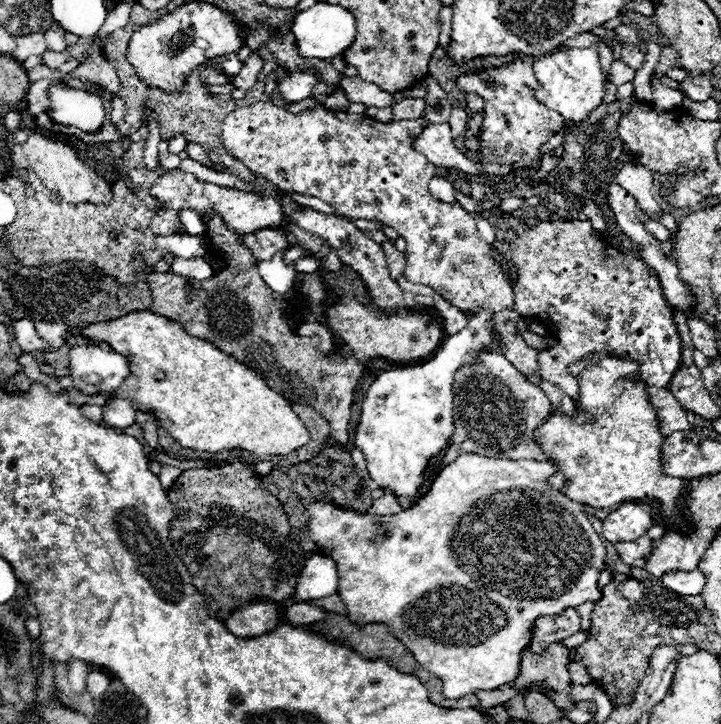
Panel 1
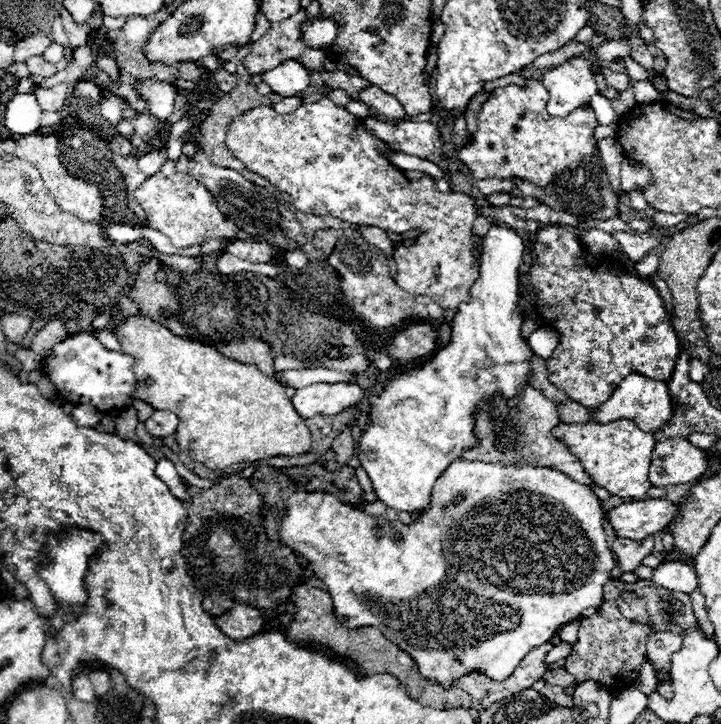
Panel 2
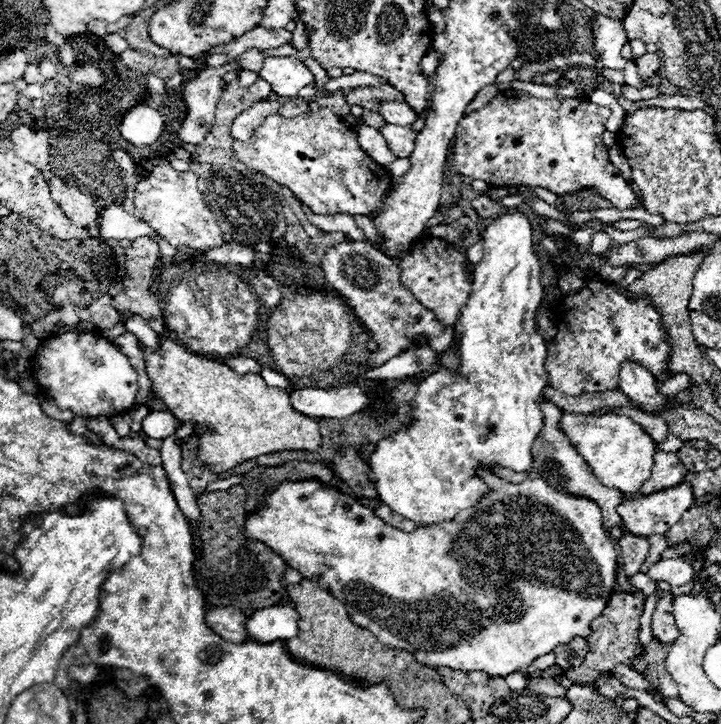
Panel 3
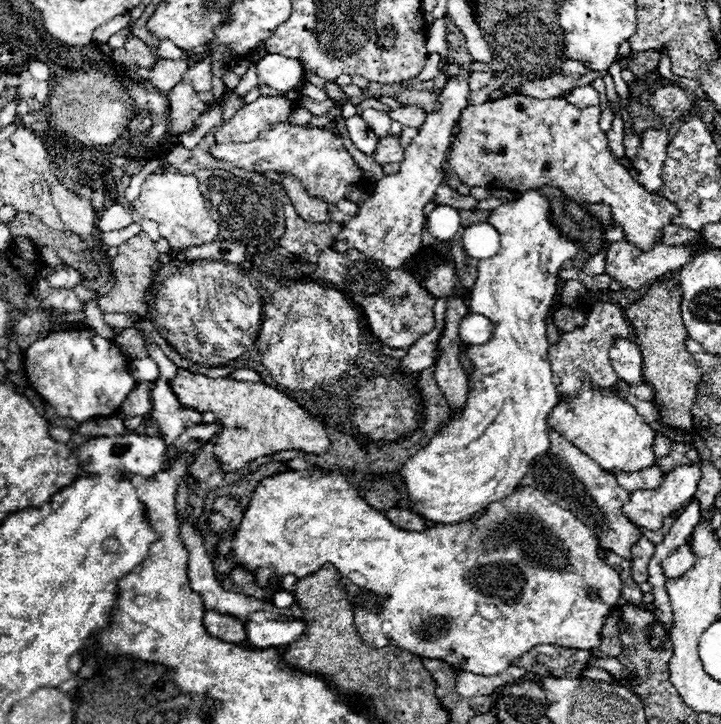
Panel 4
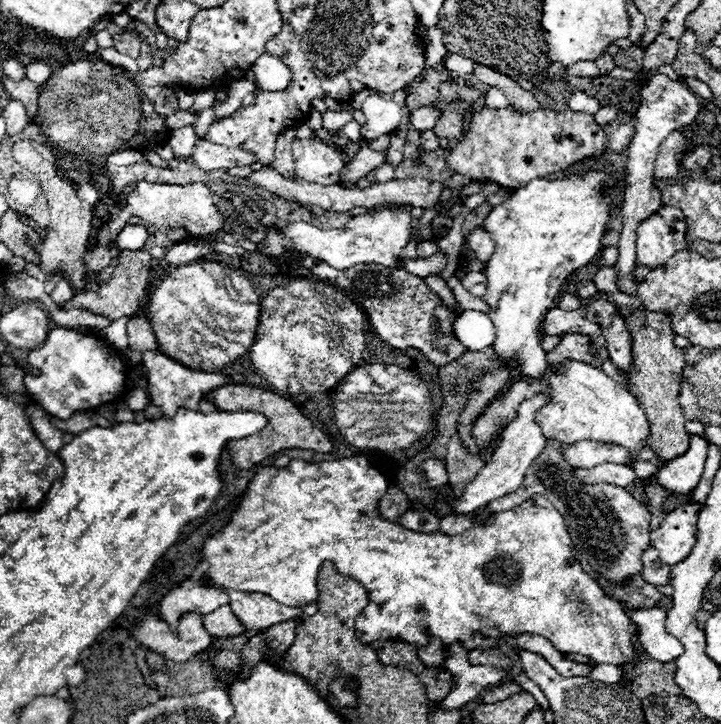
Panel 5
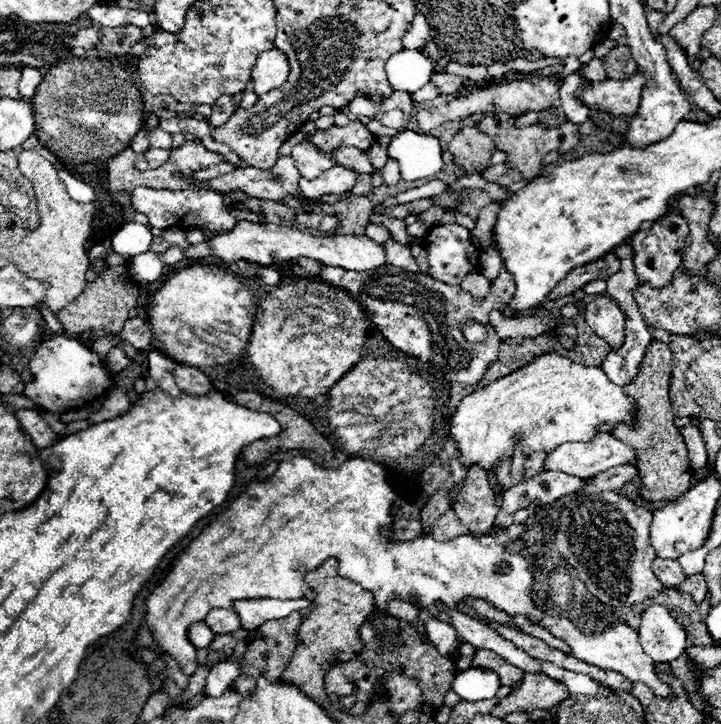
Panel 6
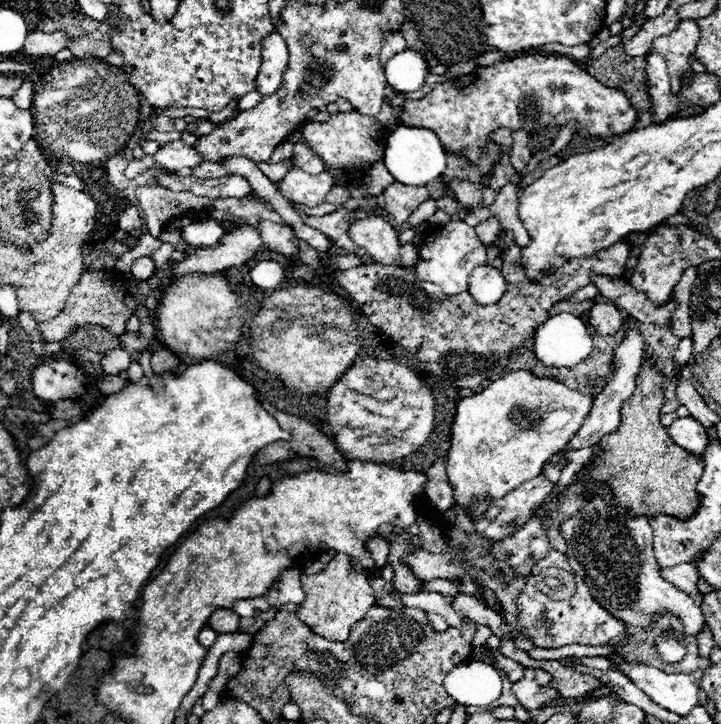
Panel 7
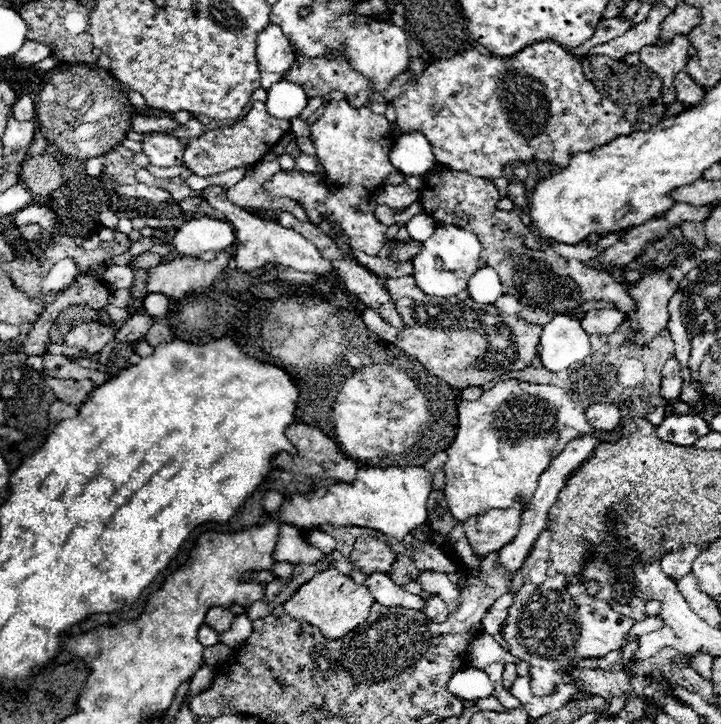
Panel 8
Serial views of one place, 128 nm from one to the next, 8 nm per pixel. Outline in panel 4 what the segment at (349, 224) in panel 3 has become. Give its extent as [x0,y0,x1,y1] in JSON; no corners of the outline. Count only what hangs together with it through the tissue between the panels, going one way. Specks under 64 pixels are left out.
[278,174,330,222]

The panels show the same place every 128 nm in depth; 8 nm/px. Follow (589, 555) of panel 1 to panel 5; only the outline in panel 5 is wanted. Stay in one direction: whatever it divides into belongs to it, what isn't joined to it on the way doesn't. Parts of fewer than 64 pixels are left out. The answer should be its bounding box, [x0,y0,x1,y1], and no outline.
[160,456,640,666]

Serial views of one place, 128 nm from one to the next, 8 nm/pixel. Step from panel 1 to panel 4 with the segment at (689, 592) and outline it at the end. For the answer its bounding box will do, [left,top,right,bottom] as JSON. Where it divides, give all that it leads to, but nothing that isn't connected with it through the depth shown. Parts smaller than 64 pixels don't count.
[662,542,694,578]

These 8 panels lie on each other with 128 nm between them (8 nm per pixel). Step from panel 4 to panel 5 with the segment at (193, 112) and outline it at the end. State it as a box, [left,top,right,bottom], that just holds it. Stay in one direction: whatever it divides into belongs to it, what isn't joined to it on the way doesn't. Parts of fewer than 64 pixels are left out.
[166,110,196,130]

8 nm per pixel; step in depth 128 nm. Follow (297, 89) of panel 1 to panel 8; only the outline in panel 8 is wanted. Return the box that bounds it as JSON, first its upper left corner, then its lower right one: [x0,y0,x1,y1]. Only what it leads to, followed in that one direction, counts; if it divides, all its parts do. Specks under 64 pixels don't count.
[256,24,294,90]

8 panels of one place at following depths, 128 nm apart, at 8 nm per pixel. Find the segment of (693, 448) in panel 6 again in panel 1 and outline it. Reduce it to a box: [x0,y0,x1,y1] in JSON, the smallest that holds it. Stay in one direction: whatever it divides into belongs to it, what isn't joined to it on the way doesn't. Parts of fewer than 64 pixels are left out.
[602,502,656,542]

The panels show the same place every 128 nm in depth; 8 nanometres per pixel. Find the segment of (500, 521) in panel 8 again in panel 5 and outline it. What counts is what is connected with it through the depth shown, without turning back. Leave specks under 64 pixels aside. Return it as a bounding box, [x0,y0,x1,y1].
[572,464,636,488]

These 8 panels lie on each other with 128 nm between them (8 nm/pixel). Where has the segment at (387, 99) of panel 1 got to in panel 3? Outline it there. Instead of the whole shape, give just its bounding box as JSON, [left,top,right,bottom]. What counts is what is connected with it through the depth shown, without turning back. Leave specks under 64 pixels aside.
[380,102,418,126]

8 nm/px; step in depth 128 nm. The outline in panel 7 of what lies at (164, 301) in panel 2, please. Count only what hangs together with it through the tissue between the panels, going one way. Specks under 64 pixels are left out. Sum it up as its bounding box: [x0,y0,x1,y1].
[38,272,132,342]

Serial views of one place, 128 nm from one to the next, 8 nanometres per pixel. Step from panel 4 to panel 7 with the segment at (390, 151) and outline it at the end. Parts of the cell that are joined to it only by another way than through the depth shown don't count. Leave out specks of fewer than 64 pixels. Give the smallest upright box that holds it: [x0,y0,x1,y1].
[276,166,334,208]

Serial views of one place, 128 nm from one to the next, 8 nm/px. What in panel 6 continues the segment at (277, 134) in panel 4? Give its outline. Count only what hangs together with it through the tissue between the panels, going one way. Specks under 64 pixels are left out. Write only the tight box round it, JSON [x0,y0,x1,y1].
[168,140,336,180]

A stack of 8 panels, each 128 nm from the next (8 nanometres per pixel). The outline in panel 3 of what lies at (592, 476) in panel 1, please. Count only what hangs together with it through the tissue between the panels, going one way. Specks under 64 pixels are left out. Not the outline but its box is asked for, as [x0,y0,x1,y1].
[560,414,656,494]

